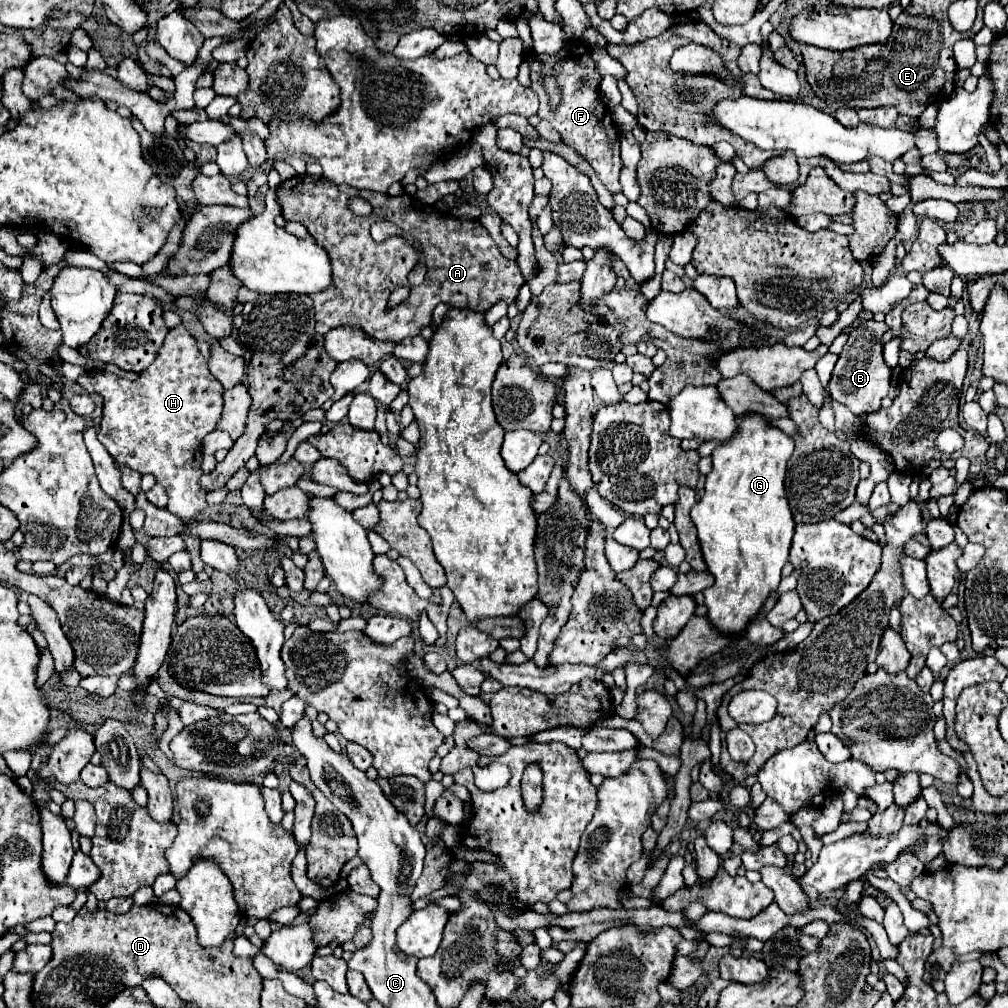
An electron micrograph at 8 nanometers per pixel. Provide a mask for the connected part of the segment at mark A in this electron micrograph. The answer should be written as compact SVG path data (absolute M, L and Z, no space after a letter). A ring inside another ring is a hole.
M296 174L294 178L282 182L276 188L278 194L278 204L282 208L282 216L288 222L300 222L306 226L306 230L310 232L310 236L316 240L318 246L322 246L330 258L332 264L332 284L316 294L310 294L310 298L314 300L314 312L316 312L316 332L318 334L326 334L332 328L344 326L344 324L358 324L362 326L362 330L382 342L400 342L408 336L418 336L420 330L424 326L430 326L432 322L432 310L444 302L448 306L454 308L468 308L474 312L486 312L492 304L504 300L506 304L514 304L520 286L524 284L524 276L518 268L518 264L514 260L508 260L500 254L498 246L494 244L494 240L490 238L490 234L486 232L486 228L476 220L460 220L454 218L448 212L440 212L434 206L424 206L422 202L418 202L416 198L402 194L402 196L388 196L388 194L376 194L376 192L368 192L368 190L356 190L352 186L344 186L344 184L332 184L326 178L316 178L310 174ZM360 196L364 200L370 202L372 206L372 214L370 216L354 216L348 208L348 200ZM380 220L388 220L394 222L396 226L400 226L404 232L414 234L424 250L426 256L426 282L420 286L412 286L410 290L410 298L406 302L402 302L398 308L394 310L386 310L388 300L392 290L396 286L408 286L408 272L414 268L416 260L418 260L418 252L408 246L404 242L404 238L392 236L384 242L374 242L370 236L370 226L380 222Z

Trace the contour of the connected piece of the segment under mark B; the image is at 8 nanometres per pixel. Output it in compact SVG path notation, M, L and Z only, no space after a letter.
M868 320L864 326L856 328L836 362L836 368L832 372L832 378L828 382L828 392L836 402L842 402L850 412L854 414L870 414L880 410L882 398L888 394L890 386L890 368L884 364L882 358L882 336L888 332L886 322L874 322Z

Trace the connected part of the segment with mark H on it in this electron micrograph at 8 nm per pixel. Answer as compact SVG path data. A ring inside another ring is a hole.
M176 326L166 334L156 360L140 372L138 380L130 382L110 372L88 372L84 376L78 376L76 382L86 392L100 394L106 402L102 426L98 428L98 440L104 444L116 464L124 464L140 474L152 474L156 478L156 484L164 486L168 494L168 510L180 518L194 518L208 506L206 494L198 486L198 480L202 476L202 438L216 428L224 400L220 382L216 382L216 378L208 374L206 358L198 352L196 340L184 326Z

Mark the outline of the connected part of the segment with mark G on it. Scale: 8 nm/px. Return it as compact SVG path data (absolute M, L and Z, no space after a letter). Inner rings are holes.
M746 414L746 416L742 418L740 426L738 426L736 436L734 436L728 444L716 448L716 452L712 454L712 464L714 464L714 468L712 468L712 472L706 476L704 496L702 496L702 500L690 510L690 518L692 518L692 522L694 522L696 530L698 530L698 542L700 542L700 548L702 548L702 558L704 558L704 562L706 562L706 570L714 576L714 586L710 586L710 588L706 588L706 590L702 592L702 594L704 594L704 604L706 604L706 608L708 608L706 618L708 618L708 622L712 622L712 626L714 626L720 634L724 634L724 636L744 636L746 626L750 624L750 620L762 610L762 606L764 606L764 602L768 600L768 596L770 596L772 592L776 592L776 588L778 588L778 584L780 584L780 570L782 570L782 566L788 562L788 550L790 550L790 542L792 542L792 534L794 534L794 518L792 518L792 514L790 514L790 506L788 506L786 492L784 492L786 462L788 462L788 458L792 456L792 450L794 450L794 442L792 442L790 436L786 436L786 434L784 434L782 430L778 430L778 428L772 428L772 426L768 424L768 420L760 418L760 414Z

